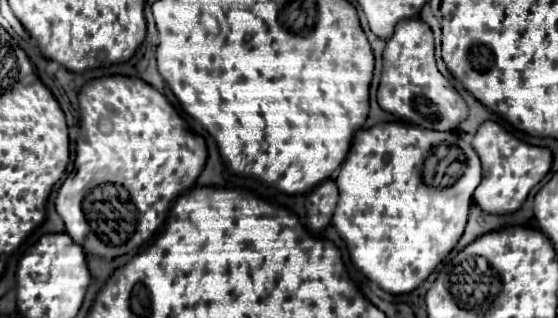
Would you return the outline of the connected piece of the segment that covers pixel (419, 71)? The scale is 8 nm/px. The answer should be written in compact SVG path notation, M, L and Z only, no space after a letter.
M420 18L400 20L396 32L384 48L384 70L378 86L378 104L382 110L400 116L402 120L430 128L456 130L468 116L468 106L456 88L436 68L434 36Z

